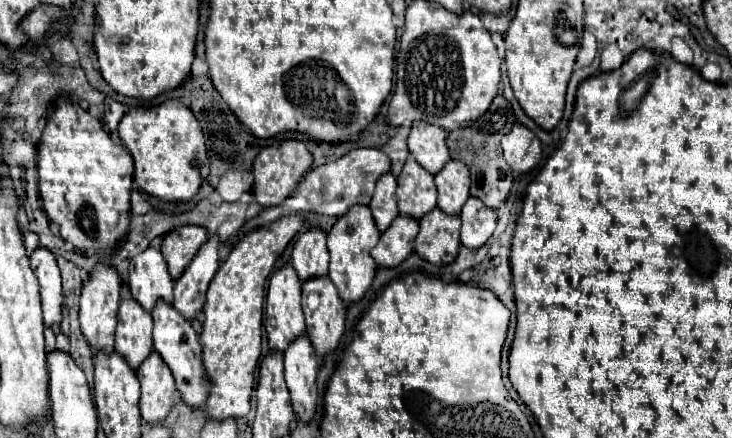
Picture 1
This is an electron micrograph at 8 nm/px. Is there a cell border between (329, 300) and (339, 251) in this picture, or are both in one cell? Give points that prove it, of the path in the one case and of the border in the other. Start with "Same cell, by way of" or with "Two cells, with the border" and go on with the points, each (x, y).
Two cells, with the border (328, 275), (329, 279), (332, 280), (332, 282), (336, 285), (337, 293), (339, 293), (340, 298), (344, 301), (344, 304), (347, 307)

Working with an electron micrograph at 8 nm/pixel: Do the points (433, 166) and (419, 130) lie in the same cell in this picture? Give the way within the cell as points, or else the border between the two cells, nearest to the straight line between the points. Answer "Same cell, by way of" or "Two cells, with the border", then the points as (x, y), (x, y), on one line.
Same cell, by way of (418, 149)

